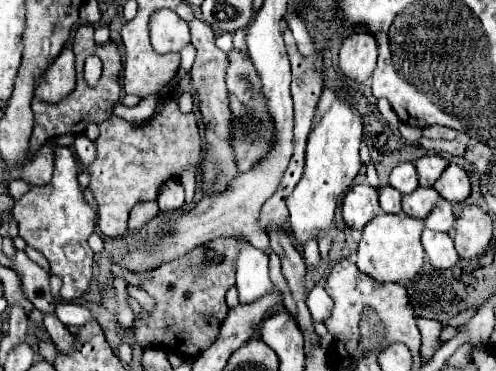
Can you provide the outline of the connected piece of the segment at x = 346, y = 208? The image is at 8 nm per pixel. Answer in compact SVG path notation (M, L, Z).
M354 185L342 201L342 217L348 227L362 229L380 213L378 191L370 185Z

